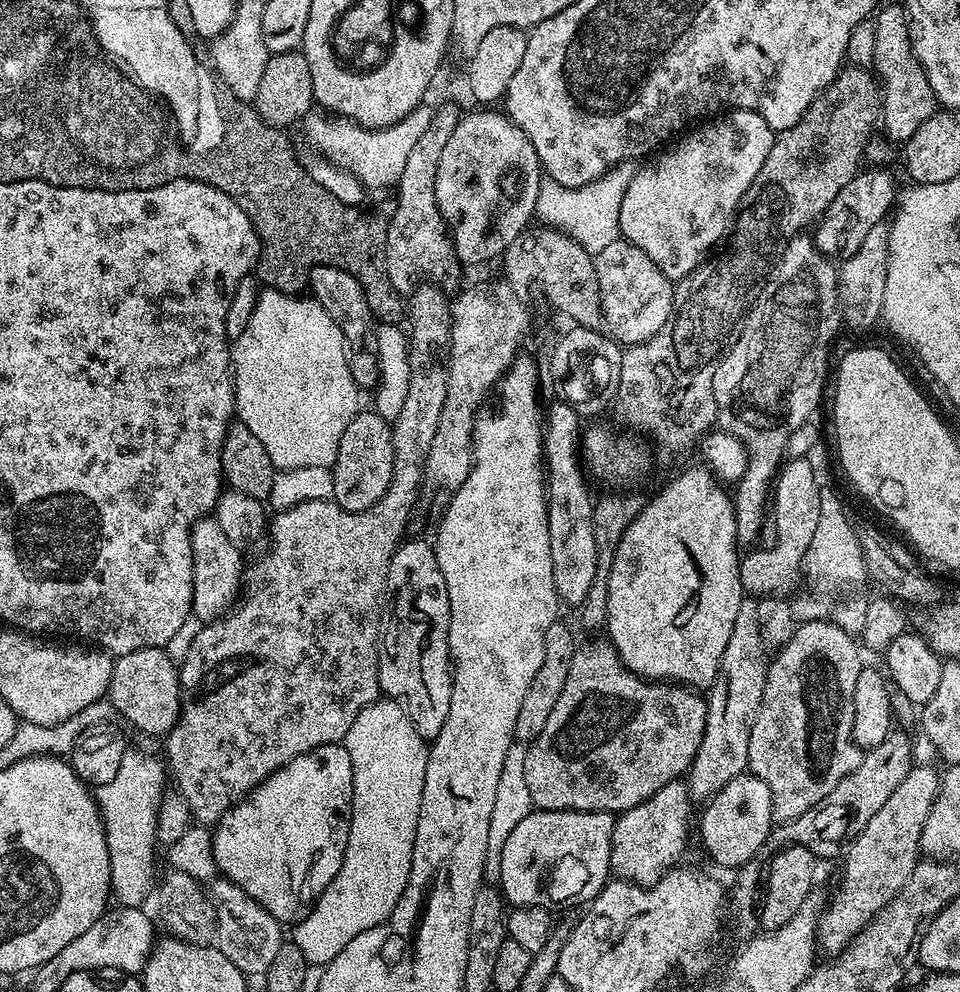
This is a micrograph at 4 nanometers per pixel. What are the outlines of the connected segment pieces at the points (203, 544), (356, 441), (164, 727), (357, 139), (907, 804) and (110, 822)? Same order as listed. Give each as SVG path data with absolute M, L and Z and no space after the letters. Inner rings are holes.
M214 518L202 519L192 527L192 611L201 621L211 622L223 617L237 603L242 592L242 573L245 571L240 552L241 549L226 538L222 526L218 526Z
M361 410L346 426L342 433L342 442L338 442L338 454L331 467L333 478L333 494L339 508L351 512L370 510L382 494L386 494L386 486L390 486L390 478L394 474L394 442L392 441L392 425L375 410Z
M143 648L125 656L117 656L112 666L106 696L117 708L123 721L129 720L134 727L148 736L167 737L168 731L180 722L180 673L177 661L164 648Z
M426 102L420 104L406 118L384 128L364 128L344 117L330 117L314 110L304 118L302 127L309 142L321 151L320 154L329 163L354 173L365 189L392 188L400 181L411 149L433 121L435 109L429 106Z
M914 766L902 786L886 798L882 810L866 822L863 830L847 845L843 853L844 873L836 893L827 901L826 910L820 913L818 944L828 954L839 954L852 943L869 922L887 906L906 886L906 878L914 874L914 866L921 859L920 839L927 815L939 794L941 773L932 768Z
M126 758L122 766L118 766L118 774L110 778L110 782L99 785L94 795L97 804L102 809L102 815L108 834L108 849L110 850L110 878L112 879L111 895L115 903L121 908L145 907L148 895L153 895L158 884L158 872L156 876L156 848L158 841L156 835L156 821L159 818L161 801L166 796L164 791L166 784L166 768L163 763L156 760L132 760Z

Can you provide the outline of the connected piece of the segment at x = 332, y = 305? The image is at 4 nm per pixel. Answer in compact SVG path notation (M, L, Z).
M314 266L308 275L308 288L311 295L324 307L326 314L330 314L330 318L334 318L334 322L342 330L350 374L356 387L361 390L375 389L380 381L380 368L374 343L374 317L362 286L338 266Z

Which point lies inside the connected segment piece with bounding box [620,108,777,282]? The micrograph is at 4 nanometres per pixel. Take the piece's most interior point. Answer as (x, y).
(676, 208)

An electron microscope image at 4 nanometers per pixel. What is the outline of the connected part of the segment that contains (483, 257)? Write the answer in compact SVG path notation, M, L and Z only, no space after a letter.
M476 110L465 111L460 117L454 134L450 134L442 158L438 161L438 174L434 182L434 194L438 210L444 217L450 233L450 248L455 259L464 264L484 264L487 260L503 257L504 251L533 223L536 215L536 199L542 183L540 159L523 132L503 111Z

